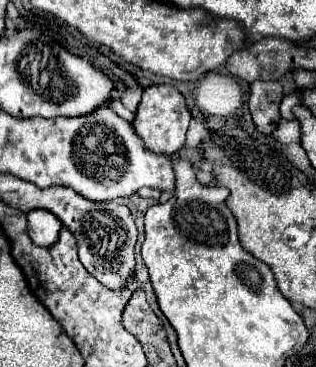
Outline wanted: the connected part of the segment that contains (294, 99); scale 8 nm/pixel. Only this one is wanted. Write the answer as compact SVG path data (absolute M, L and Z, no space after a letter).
M295 90L293 93L284 96L280 104L280 114L286 120L295 120L293 108L300 103L300 93Z

